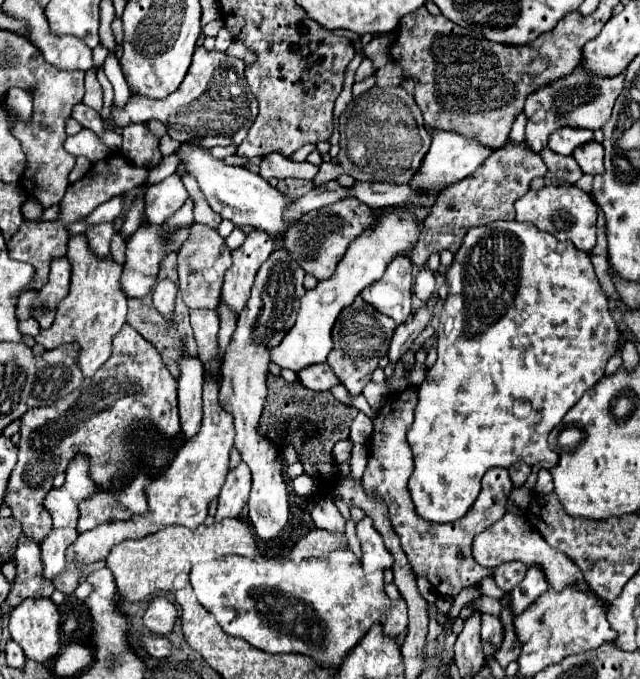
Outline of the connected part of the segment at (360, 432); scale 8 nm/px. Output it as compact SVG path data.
M358 412L352 422L349 438L354 444L364 444L373 433L372 419L362 412Z

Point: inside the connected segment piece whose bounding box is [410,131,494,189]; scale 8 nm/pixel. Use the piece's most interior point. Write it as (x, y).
(452, 157)

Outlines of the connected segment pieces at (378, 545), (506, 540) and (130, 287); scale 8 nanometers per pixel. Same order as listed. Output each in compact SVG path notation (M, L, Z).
M364 517L356 525L356 533L362 543L362 567L366 571L390 569L394 559L388 553L388 549L384 547L384 541L380 541L380 533L376 533L376 529L372 529L370 517Z
M506 511L502 519L498 519L492 527L484 529L480 535L474 537L472 541L472 557L478 561L478 565L484 567L498 567L506 561L522 561L526 567L530 565L538 565L548 581L548 585L554 591L562 591L568 585L576 585L580 591L584 593L592 593L592 589L588 589L588 583L584 581L584 575L580 573L580 569L576 569L576 565L572 565L572 559L564 557L564 553L560 553L558 549L552 549L544 537L540 537L540 533L536 533L536 529L532 529L532 525L528 525L528 521L524 521L524 515Z
M148 225L148 227L140 227L130 237L130 243L126 245L126 263L124 263L122 277L120 277L120 289L124 291L126 299L144 297L154 289L162 261L166 259L168 253L178 251L182 243L188 239L188 235L190 235L190 227L178 227L172 231L164 231L162 225Z

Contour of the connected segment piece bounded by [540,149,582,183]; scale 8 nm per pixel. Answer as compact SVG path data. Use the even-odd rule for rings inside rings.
M544 149L544 151L540 153L540 157L544 159L548 171L554 173L560 181L576 183L576 181L582 177L582 171L580 171L580 167L576 165L576 161L574 161L572 157L564 157L564 155L552 153L550 149Z

